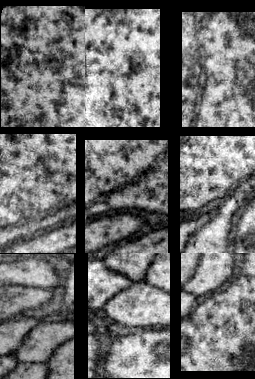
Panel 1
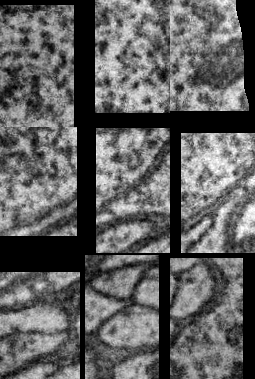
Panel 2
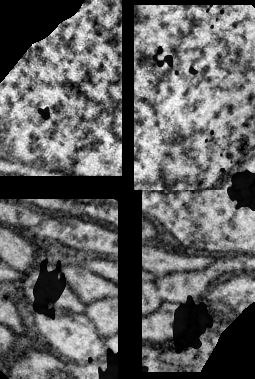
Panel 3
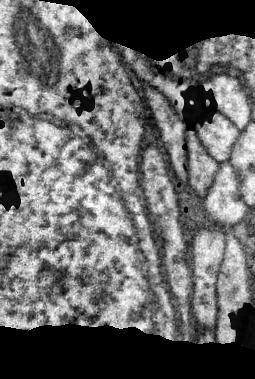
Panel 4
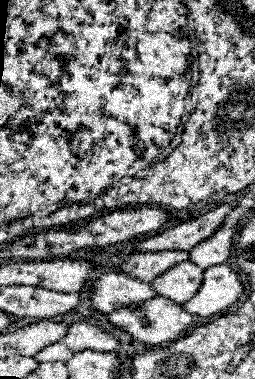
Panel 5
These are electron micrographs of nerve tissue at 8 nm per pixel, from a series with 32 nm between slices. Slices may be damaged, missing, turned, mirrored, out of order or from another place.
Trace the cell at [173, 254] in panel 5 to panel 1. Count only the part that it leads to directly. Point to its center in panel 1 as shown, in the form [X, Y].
[132, 263]

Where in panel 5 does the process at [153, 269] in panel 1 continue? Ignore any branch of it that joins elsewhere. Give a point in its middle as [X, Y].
[178, 285]

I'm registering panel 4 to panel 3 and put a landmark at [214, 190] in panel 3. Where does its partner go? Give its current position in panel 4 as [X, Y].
[84, 123]

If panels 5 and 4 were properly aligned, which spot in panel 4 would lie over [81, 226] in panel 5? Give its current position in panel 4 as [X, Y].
[157, 228]

